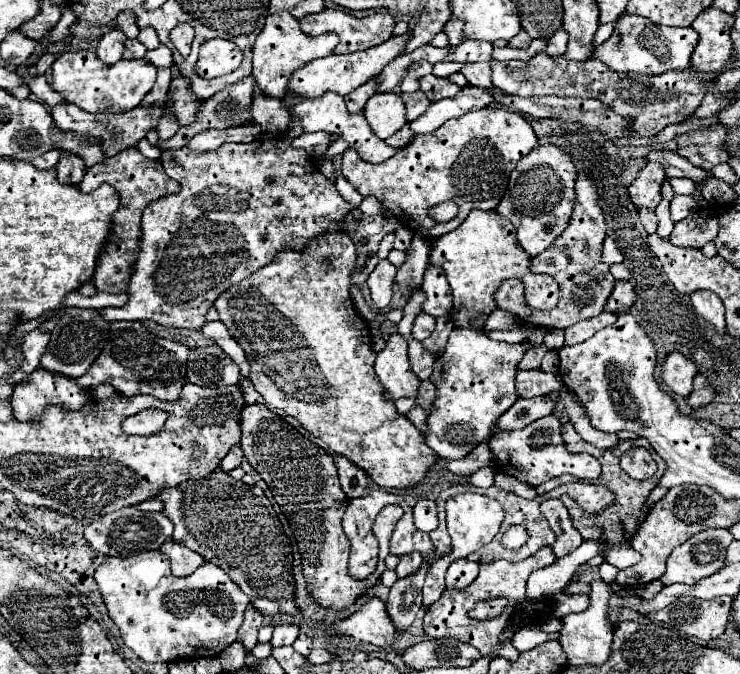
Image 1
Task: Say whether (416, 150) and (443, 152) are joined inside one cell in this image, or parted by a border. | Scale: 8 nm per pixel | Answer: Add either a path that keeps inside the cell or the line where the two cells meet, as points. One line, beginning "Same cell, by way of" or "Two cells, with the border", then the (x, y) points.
Same cell, by way of (429, 147)

